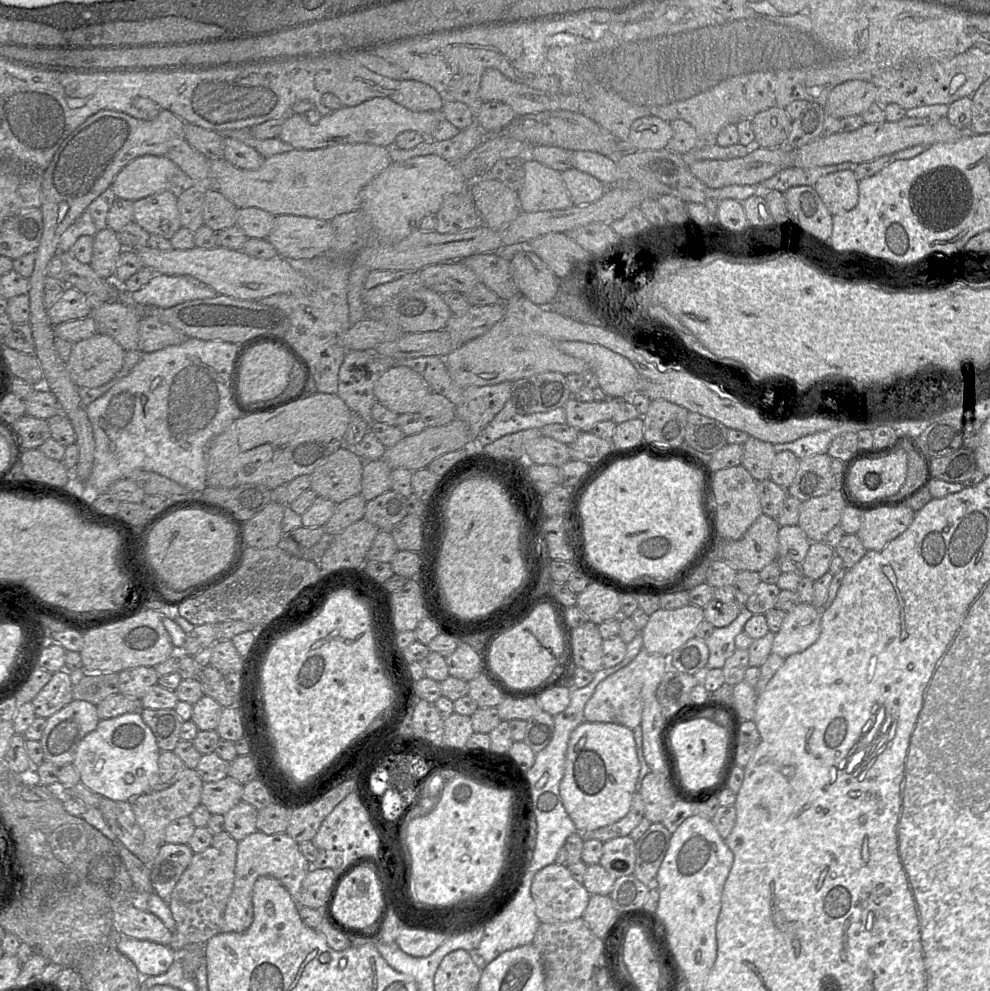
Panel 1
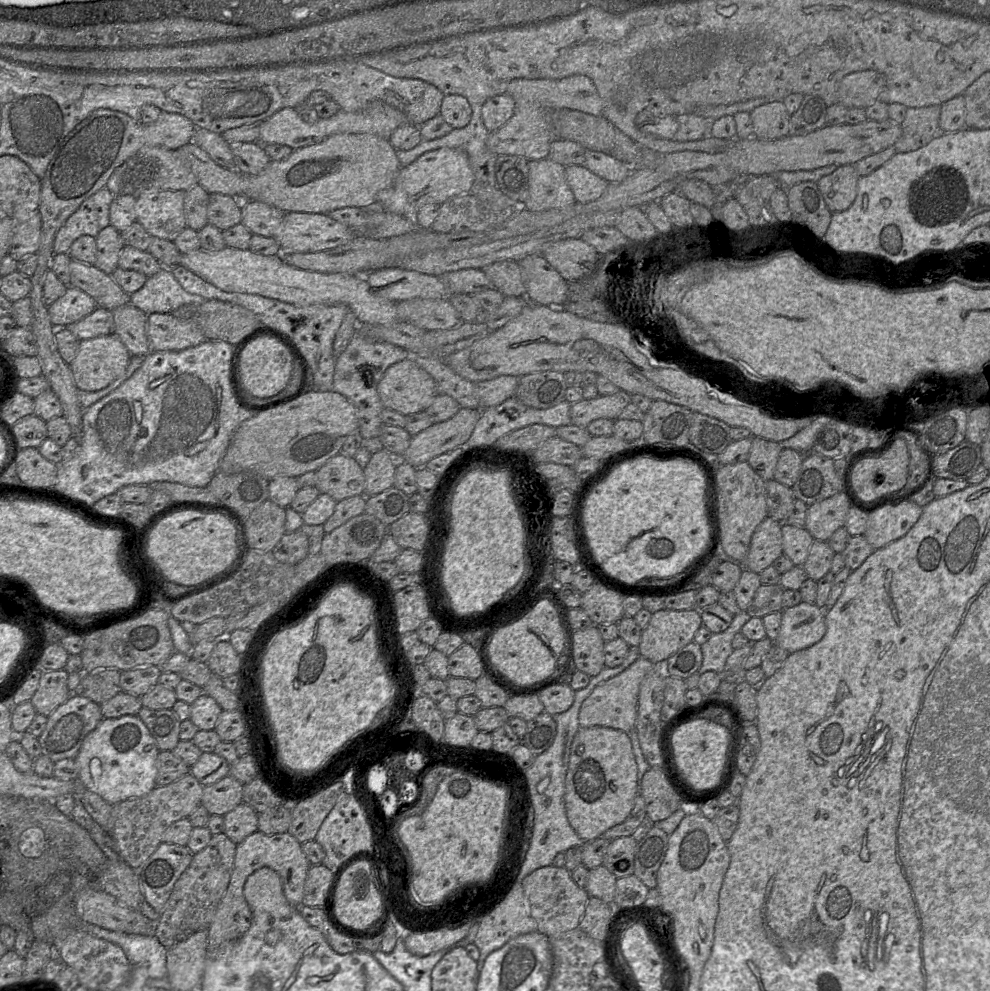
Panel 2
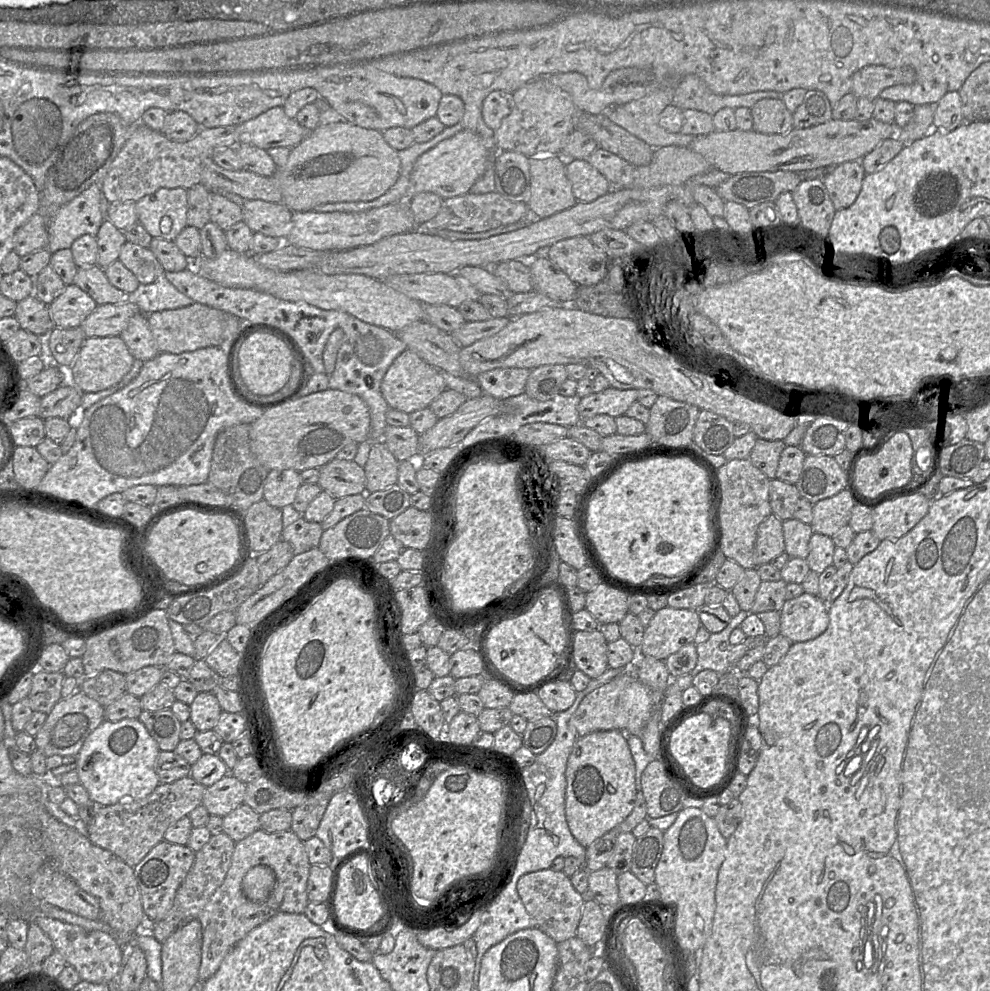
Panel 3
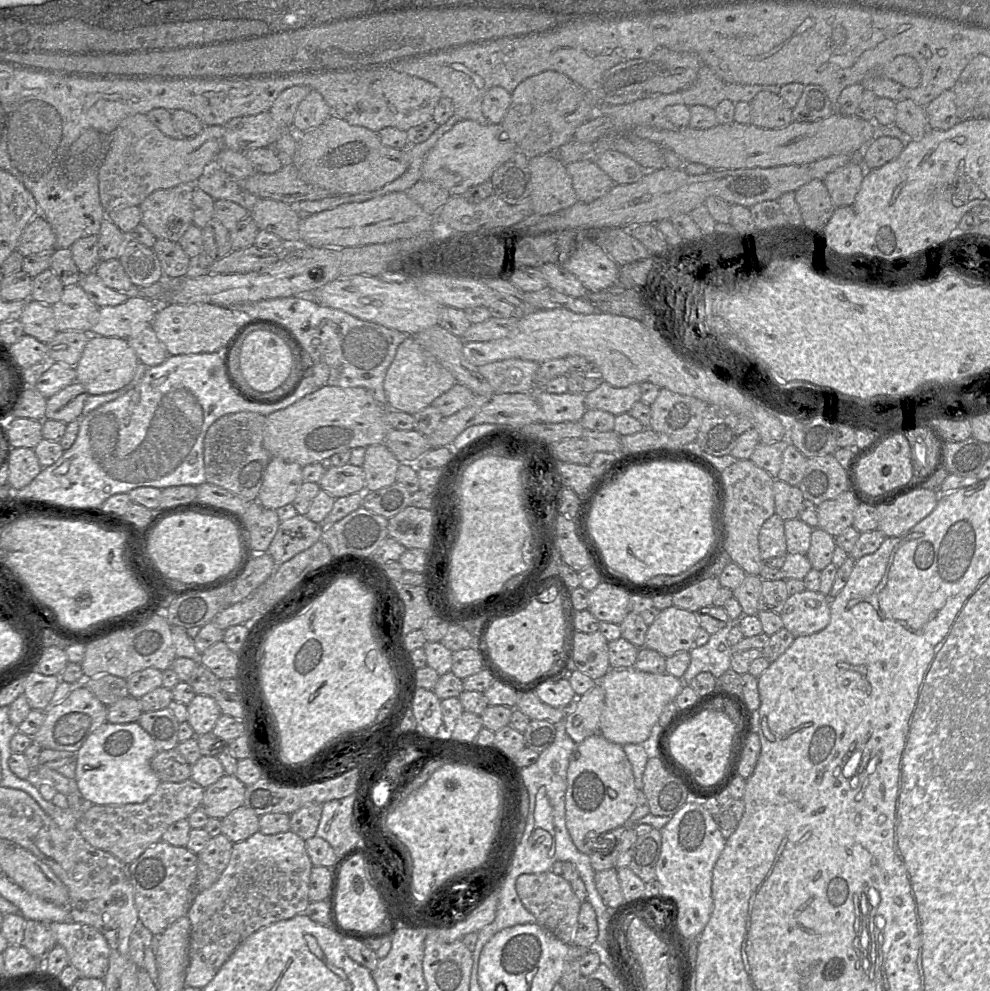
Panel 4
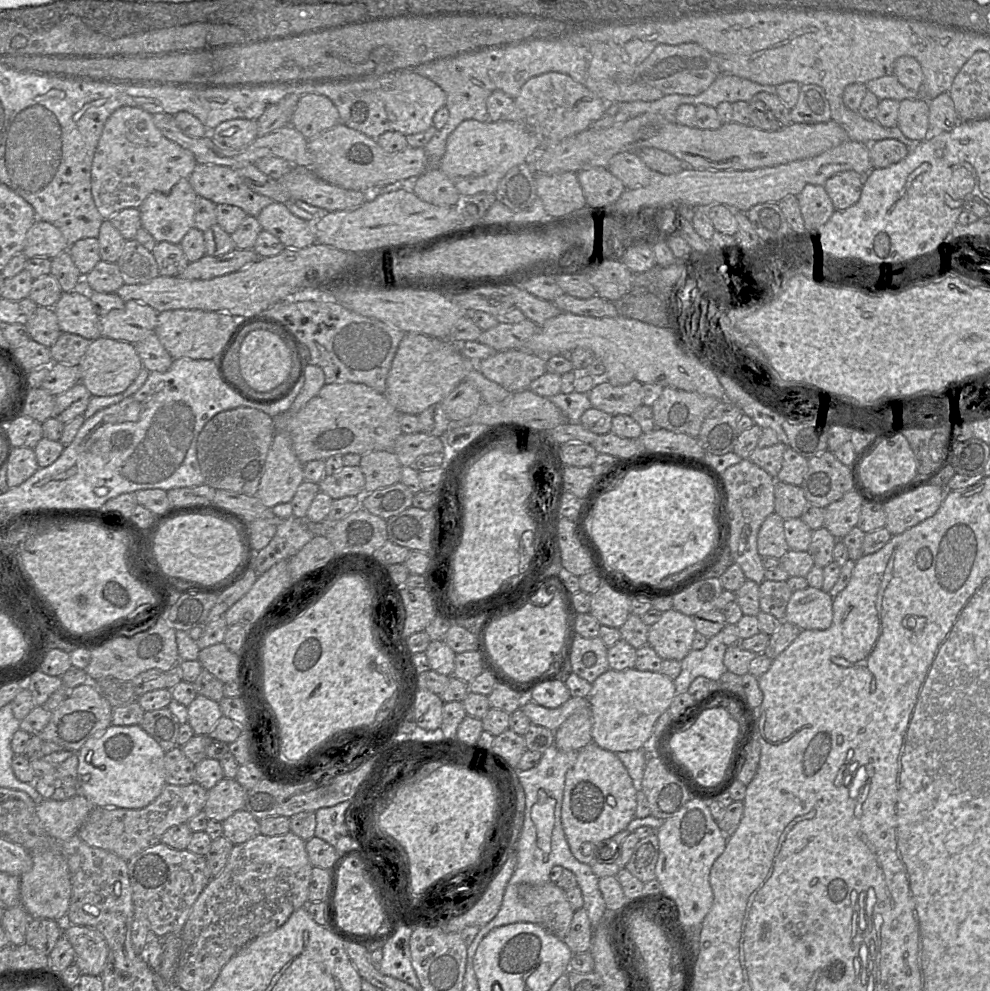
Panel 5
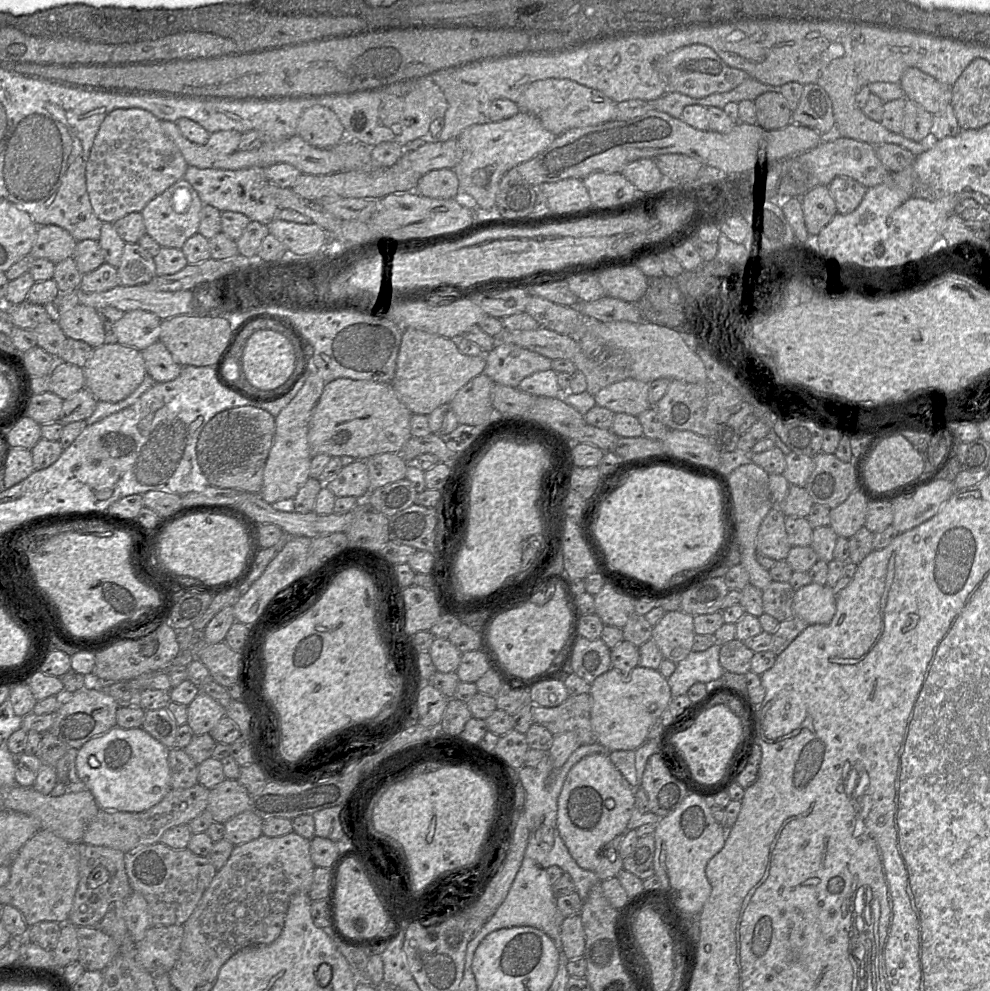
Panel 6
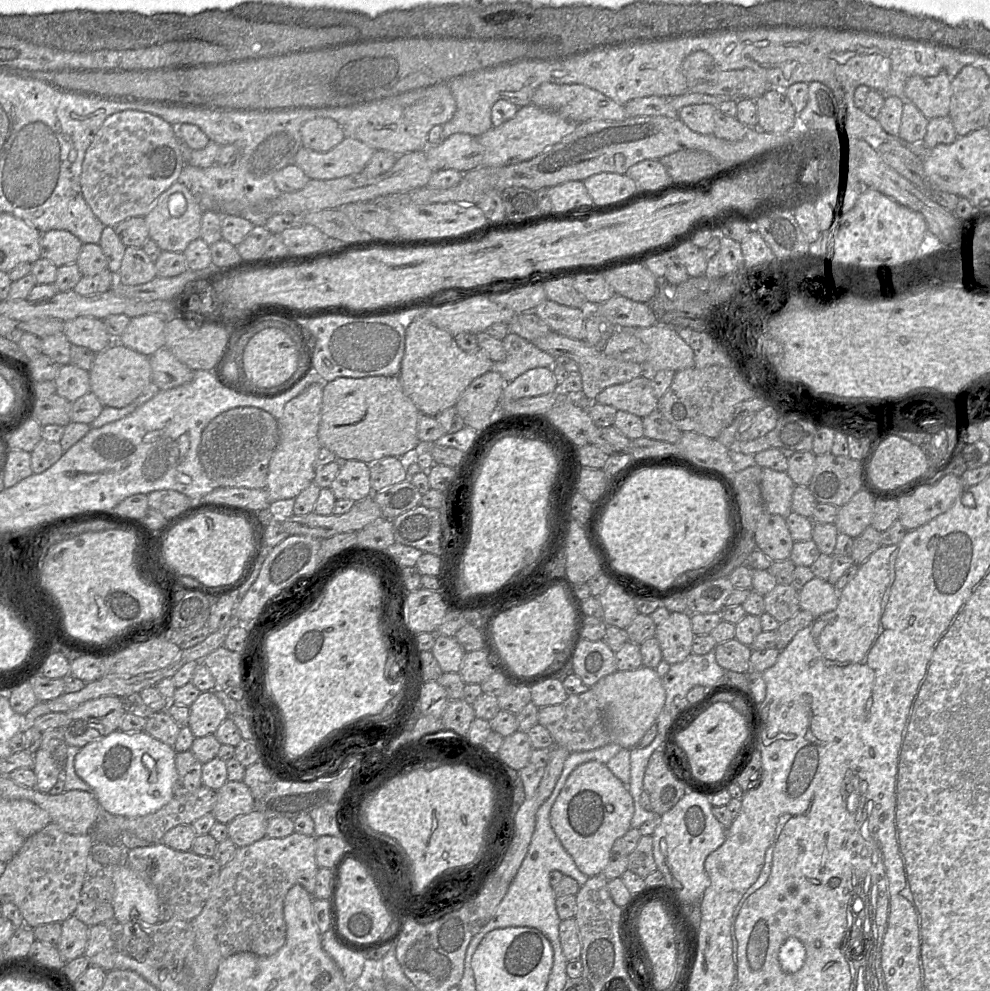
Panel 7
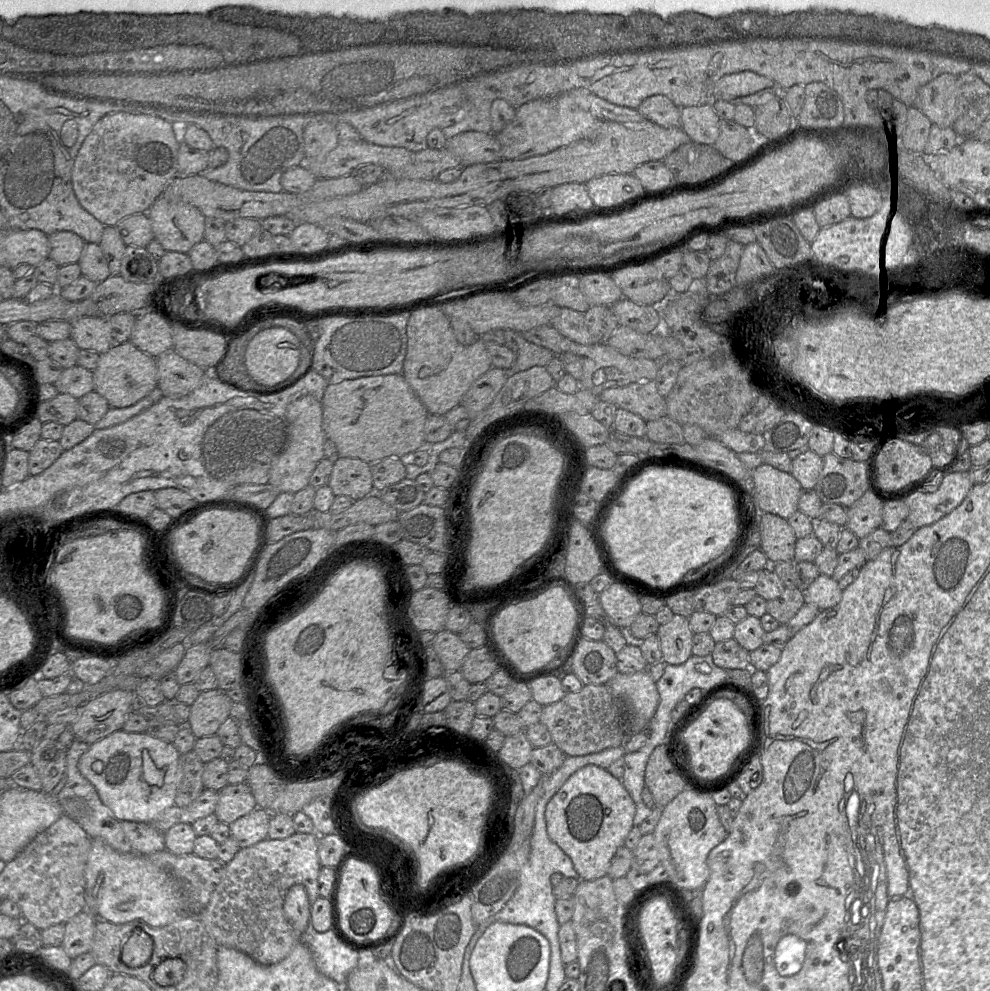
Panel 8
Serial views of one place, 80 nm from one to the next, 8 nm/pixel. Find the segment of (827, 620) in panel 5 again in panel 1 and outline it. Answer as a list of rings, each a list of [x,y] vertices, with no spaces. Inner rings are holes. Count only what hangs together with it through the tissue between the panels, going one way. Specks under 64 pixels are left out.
[[[801,602],[790,611],[785,611],[786,616],[777,633],[775,633],[772,644],[772,653],[776,653],[783,658],[794,653],[799,653],[811,646],[821,633],[821,608],[816,608],[811,603]]]

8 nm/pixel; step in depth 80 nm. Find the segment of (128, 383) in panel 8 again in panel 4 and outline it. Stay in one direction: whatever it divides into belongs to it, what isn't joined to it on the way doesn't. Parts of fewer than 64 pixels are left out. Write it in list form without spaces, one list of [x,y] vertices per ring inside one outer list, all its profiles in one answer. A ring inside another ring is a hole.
[[[89,335],[89,340],[82,352],[81,358],[76,366],[74,366],[76,381],[83,385],[88,395],[111,393],[121,389],[132,380],[138,363],[138,357],[132,347],[128,344],[127,339]]]

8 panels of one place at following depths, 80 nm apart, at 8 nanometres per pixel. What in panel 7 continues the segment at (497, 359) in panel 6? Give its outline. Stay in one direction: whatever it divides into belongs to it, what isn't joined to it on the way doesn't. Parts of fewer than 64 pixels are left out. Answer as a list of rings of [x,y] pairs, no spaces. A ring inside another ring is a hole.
[[[509,332],[502,340],[506,350],[504,361],[493,362],[490,371],[498,372],[506,382],[511,382],[524,372],[546,367],[553,369],[555,357],[540,350],[535,344]]]

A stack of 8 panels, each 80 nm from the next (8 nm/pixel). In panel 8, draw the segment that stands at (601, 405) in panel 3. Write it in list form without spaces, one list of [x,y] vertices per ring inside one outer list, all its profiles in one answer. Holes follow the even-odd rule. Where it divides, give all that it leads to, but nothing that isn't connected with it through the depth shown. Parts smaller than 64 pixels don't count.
[[[654,380],[607,388],[598,396],[599,400],[610,402],[618,408],[637,414],[645,421],[656,420],[667,415],[665,397],[658,392]]]

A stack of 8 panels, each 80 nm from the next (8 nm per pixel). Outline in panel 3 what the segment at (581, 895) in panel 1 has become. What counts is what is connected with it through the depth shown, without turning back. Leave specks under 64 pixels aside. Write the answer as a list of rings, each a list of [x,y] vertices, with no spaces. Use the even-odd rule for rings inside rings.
[[[549,868],[527,873],[518,880],[517,891],[526,911],[537,922],[535,928],[556,943],[576,936],[586,897],[575,890],[570,878],[563,871],[553,871]]]

